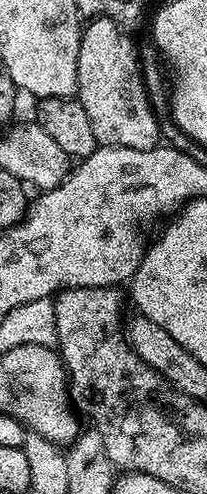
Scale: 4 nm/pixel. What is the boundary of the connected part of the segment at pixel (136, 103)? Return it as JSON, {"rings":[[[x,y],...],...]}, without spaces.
{"rings":[[[103,16],[83,27],[76,98],[88,110],[88,122],[92,122],[92,134],[96,134],[99,145],[148,150],[159,147],[160,120],[146,92],[142,64],[130,36],[129,31]]]}

